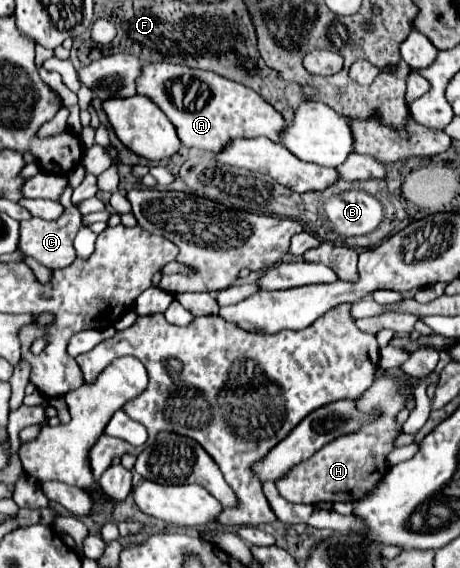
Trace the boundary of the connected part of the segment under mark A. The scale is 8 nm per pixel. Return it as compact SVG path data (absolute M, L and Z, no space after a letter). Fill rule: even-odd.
M167 62L147 64L143 66L143 76L137 80L137 92L149 96L167 114L177 128L177 136L183 146L213 154L219 154L235 138L265 136L279 144L281 132L287 126L283 116L255 90L227 80L215 72L203 72Z

